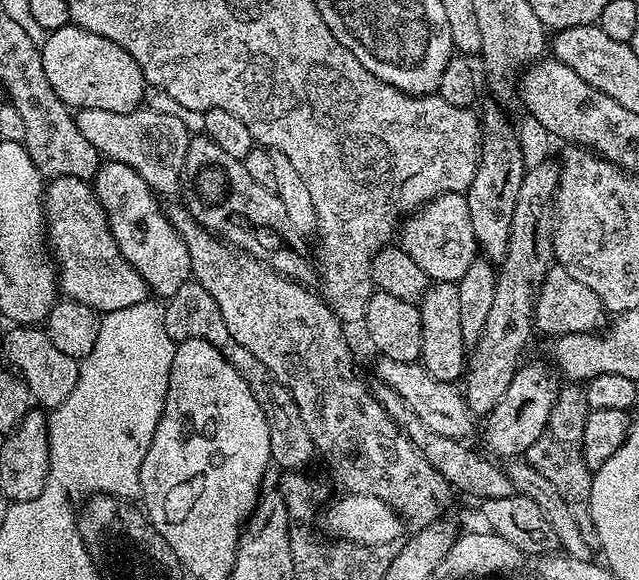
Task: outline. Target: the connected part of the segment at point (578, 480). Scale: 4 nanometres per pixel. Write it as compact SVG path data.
M566 386L559 391L558 401L552 406L550 421L546 424L546 432L530 449L524 453L526 463L531 464L548 482L553 482L560 498L568 502L576 513L576 526L580 526L580 534L584 534L584 542L591 550L598 548L596 526L592 522L590 495L594 477L588 462L584 462L584 422L592 409L586 402L586 393L581 387Z

